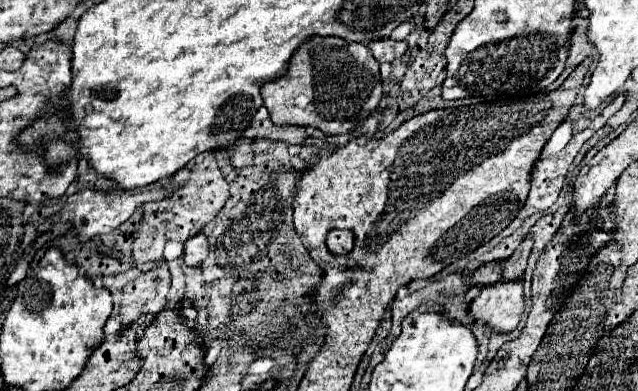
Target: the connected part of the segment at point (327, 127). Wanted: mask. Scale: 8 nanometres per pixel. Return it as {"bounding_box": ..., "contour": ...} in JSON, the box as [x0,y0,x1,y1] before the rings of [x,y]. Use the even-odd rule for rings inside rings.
{"bounding_box":[260,36,382,134],"contour":[[[312,36],[292,56],[286,76],[264,82],[260,94],[274,124],[312,126],[324,134],[348,134],[382,98],[380,64],[362,42]]]}

